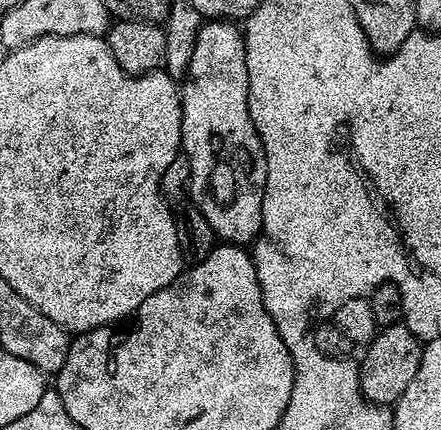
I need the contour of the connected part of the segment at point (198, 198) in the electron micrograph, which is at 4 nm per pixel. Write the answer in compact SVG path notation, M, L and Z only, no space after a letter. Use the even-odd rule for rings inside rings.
M210 19L198 33L192 63L180 85L181 152L190 161L188 197L193 208L208 219L215 238L246 247L262 232L266 156L248 111L244 33L234 25L226 19Z

